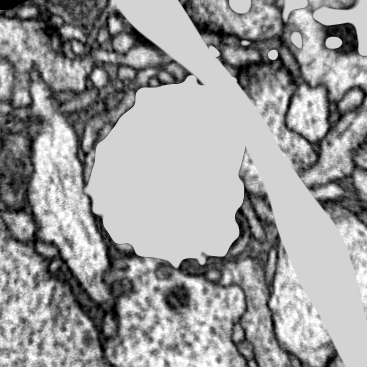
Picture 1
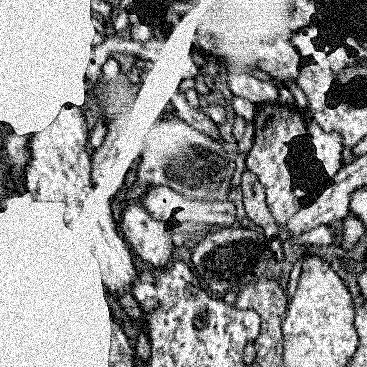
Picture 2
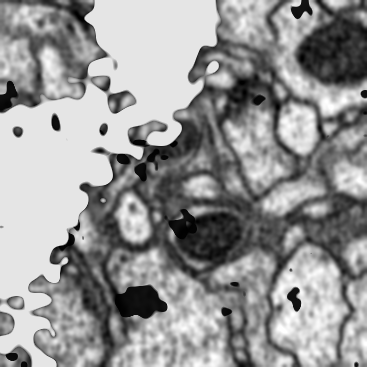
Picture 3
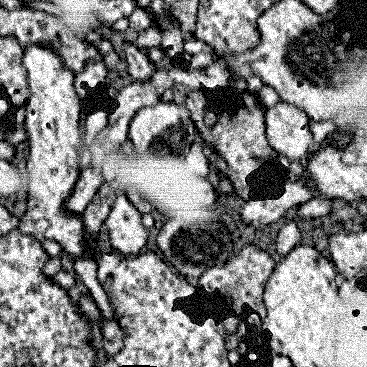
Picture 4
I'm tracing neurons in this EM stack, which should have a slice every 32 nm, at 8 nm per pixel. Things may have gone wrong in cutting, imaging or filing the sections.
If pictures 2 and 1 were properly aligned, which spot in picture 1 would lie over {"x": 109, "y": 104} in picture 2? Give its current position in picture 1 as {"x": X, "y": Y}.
{"x": 96, "y": 110}

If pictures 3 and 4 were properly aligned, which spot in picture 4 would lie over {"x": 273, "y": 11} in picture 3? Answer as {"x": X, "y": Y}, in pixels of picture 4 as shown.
{"x": 260, "y": 14}

